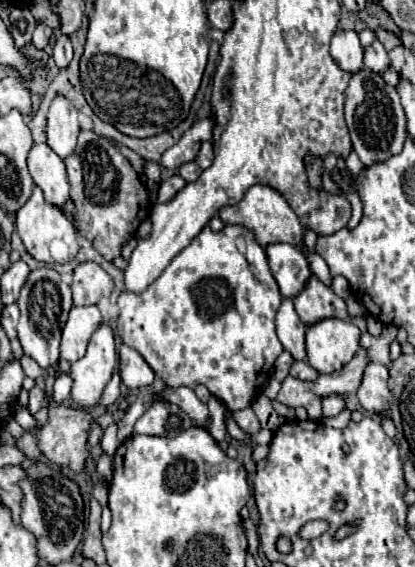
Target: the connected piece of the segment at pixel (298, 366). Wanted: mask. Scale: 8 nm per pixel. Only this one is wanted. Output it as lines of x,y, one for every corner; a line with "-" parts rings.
296,361
290,369
290,375
298,377
298,379
304,379
304,381
314,381
318,377
318,371
312,369
306,361

